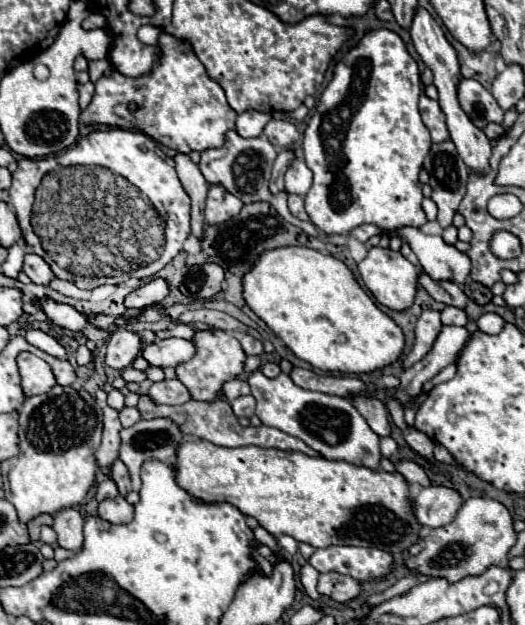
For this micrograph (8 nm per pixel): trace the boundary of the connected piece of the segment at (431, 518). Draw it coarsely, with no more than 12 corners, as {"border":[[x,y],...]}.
{"border":[[430,485],[416,495],[414,515],[424,527],[454,519],[462,497]]}

